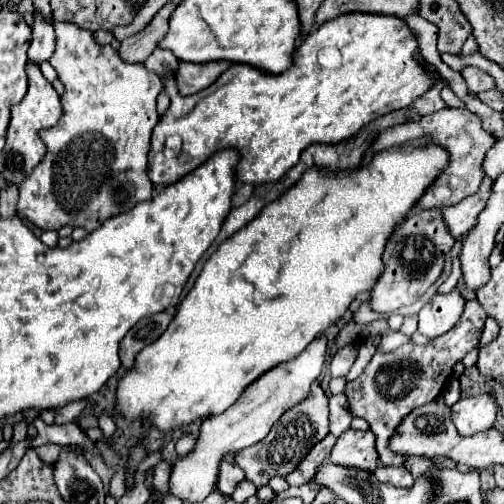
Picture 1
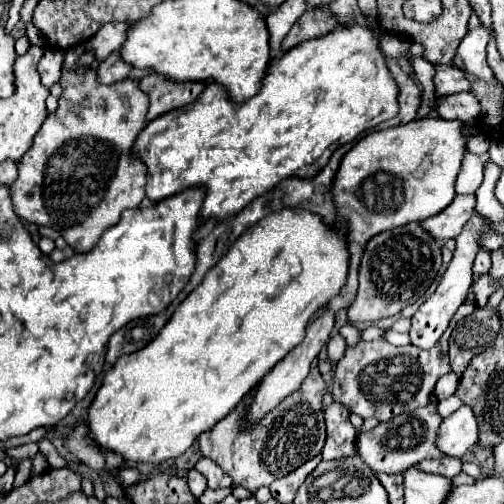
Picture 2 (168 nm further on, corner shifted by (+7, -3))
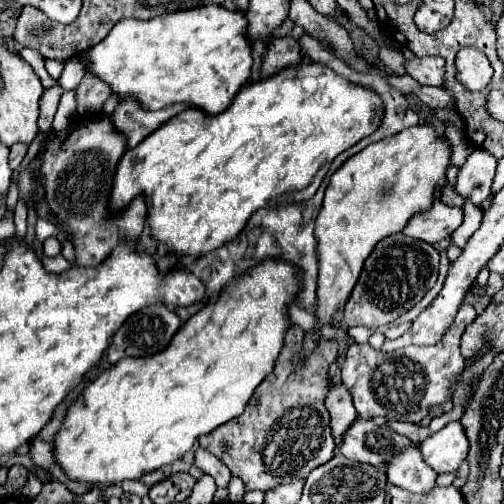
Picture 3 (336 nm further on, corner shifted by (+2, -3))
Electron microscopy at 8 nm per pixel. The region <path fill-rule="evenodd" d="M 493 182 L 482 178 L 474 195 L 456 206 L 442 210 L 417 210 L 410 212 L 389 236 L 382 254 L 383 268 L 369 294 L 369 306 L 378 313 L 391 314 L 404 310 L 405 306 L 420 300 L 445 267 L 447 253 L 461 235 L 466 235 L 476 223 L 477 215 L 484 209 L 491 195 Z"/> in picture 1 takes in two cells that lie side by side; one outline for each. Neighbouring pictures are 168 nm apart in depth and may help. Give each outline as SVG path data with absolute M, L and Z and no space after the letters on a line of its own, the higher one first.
M484 176L478 192L460 201L456 206L445 207L441 210L441 219L444 220L455 240L472 230L477 215L484 209L491 195L492 184L490 178Z
M417 210L410 212L389 236L382 254L383 268L369 294L369 306L378 313L391 314L404 310L405 306L420 300L445 267L447 253L455 245L455 239L441 219L441 210Z

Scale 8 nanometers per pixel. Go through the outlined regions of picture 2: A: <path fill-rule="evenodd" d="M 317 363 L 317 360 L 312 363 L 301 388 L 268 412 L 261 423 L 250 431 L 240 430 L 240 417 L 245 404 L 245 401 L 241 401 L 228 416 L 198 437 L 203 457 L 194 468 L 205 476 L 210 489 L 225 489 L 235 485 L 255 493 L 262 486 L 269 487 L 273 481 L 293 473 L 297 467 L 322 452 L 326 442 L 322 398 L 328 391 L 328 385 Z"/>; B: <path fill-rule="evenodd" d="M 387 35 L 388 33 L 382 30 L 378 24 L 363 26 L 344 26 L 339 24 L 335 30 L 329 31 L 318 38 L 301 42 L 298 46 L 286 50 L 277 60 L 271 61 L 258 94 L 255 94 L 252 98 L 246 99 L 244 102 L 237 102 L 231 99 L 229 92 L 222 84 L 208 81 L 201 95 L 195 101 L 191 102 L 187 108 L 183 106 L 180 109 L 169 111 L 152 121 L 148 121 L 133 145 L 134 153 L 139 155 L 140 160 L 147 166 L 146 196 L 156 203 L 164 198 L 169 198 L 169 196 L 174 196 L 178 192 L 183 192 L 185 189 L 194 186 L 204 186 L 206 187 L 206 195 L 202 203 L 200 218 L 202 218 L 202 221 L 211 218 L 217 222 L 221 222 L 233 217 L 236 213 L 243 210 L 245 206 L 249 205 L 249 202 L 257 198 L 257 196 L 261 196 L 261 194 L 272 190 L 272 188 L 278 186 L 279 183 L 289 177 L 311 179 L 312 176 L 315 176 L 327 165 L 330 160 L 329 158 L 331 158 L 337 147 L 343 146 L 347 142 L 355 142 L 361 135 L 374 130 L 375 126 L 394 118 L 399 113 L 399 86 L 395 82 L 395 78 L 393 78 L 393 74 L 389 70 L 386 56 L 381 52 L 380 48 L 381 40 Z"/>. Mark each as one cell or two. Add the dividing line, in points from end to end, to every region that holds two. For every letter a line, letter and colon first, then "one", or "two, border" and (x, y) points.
A: two, border (203, 457), (212, 459), (231, 479), (233, 484)
B: one

